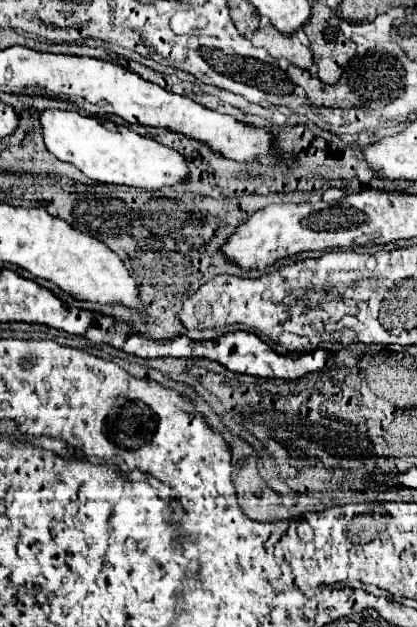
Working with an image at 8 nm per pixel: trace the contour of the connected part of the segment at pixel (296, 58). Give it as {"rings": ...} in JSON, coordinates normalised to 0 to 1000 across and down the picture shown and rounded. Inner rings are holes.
{"rings":[[[655,41],[621,45],[607,54],[602,67],[612,73],[635,77],[650,89],[683,93],[683,96],[693,96],[698,102],[707,102],[717,108],[741,108],[751,102],[746,80],[736,73],[727,73],[707,54],[674,54]]]}

